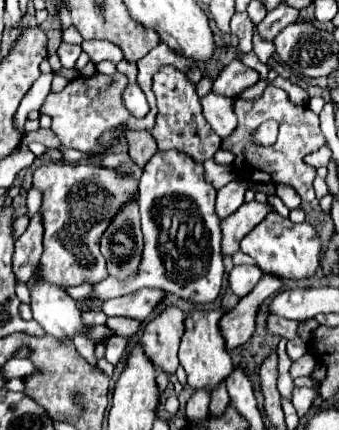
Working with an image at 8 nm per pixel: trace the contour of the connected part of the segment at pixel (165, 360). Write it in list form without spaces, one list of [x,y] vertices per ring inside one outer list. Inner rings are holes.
[[[176,305],[166,307],[160,315],[156,315],[142,333],[142,345],[146,357],[154,361],[156,367],[174,375],[178,369],[178,345],[182,337],[182,321],[186,313],[182,313]]]

